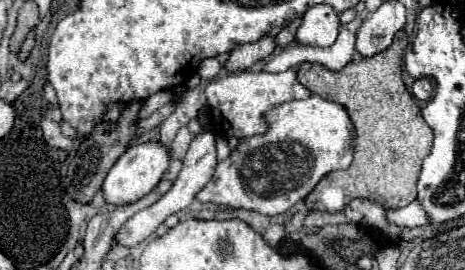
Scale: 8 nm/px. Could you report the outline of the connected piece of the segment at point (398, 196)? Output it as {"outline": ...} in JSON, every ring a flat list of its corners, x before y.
{"outline":[[400,31,386,51,368,59,350,61,342,71,328,71,314,63,302,63,298,67,298,81,310,89,310,93,346,107,356,129,352,165,320,179,304,199,310,211,328,211,330,201,338,193,344,203,354,197,366,197,384,209,398,209,416,199,420,165,432,149,432,129,424,123,420,107,402,81,402,57,406,47,408,35]]}

